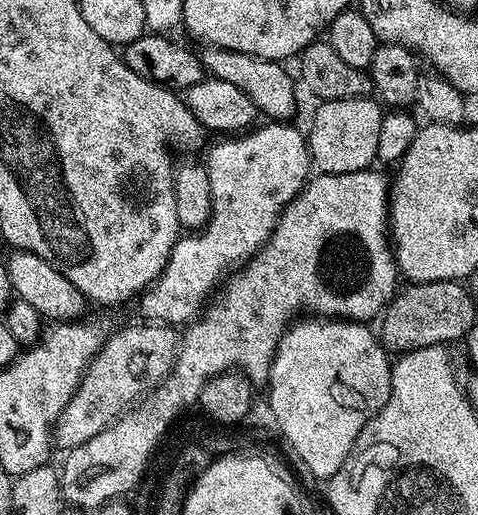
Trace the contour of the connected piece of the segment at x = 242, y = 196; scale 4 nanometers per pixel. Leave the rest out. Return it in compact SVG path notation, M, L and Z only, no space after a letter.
M283 121L264 124L234 137L220 138L220 143L208 149L205 166L211 186L211 216L198 233L176 239L165 269L138 296L144 320L164 325L190 323L202 312L228 272L263 248L279 214L303 190L313 167L304 132L287 127L291 125Z

